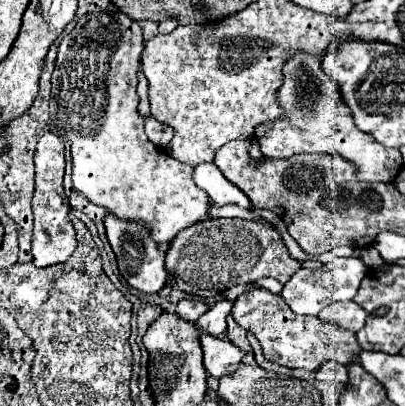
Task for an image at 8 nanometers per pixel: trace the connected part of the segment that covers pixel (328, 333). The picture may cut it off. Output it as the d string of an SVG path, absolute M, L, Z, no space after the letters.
M250 288L250 292L238 296L232 318L238 322L238 326L242 326L246 332L252 332L258 338L264 358L268 362L286 368L304 368L308 372L316 372L318 366L326 360L336 360L344 366L360 360L360 346L356 342L354 332L344 330L316 316L298 316L290 312L286 304L282 304L278 294L260 288Z

